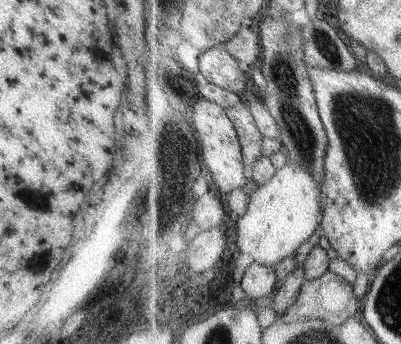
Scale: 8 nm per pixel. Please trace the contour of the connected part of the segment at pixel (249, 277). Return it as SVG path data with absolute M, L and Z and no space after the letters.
M253 262L244 273L240 286L246 294L248 301L262 296L273 296L280 285L278 276L276 276L276 267L269 267Z

